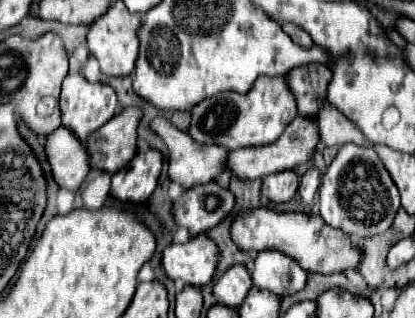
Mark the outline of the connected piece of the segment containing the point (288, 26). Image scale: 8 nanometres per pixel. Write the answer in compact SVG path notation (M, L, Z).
M283 23L281 27L283 27L283 31L293 39L293 43L297 43L297 45L301 45L301 47L313 47L313 45L315 45L313 39L309 37L309 33L303 31L301 27L297 27L297 25L293 25L293 23Z

